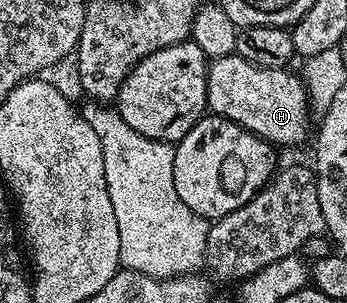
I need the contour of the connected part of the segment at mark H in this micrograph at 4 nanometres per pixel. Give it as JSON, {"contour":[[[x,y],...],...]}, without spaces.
{"contour":[[[239,56],[214,57],[209,63],[209,74],[207,83],[207,109],[210,114],[218,117],[226,117],[235,123],[239,123],[247,131],[251,131],[257,137],[262,137],[274,147],[280,145],[301,145],[305,136],[310,136],[309,117],[309,96],[305,90],[305,83],[296,72],[288,73],[288,68],[268,69],[259,67],[247,59]]]}

